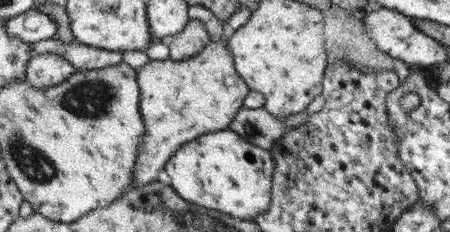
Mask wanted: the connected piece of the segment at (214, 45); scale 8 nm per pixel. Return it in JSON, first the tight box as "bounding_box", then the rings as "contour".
{"bounding_box":[133,35,250,187],"contour":[[[226,35],[217,40],[209,39],[201,51],[181,61],[168,58],[146,61],[136,70],[135,77],[145,133],[133,164],[133,187],[155,181],[158,171],[181,144],[207,132],[228,129],[250,90],[233,67]]]}

